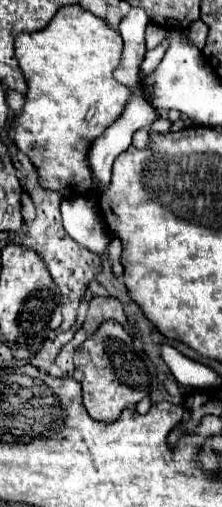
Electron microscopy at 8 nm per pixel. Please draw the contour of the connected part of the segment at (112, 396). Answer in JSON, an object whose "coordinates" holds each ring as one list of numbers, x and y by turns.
{"coordinates":[[107,321,101,323,99,329,91,335,91,339,87,339,77,351,75,351,75,369,79,369,83,373,83,403,85,409,89,411,89,415,97,421,103,423,113,423,121,411,125,407,135,407,143,397,147,397,155,387,157,387,157,373,155,373,155,365,149,361,149,357,145,355,145,351,141,347,135,347,135,339,115,321]]}

